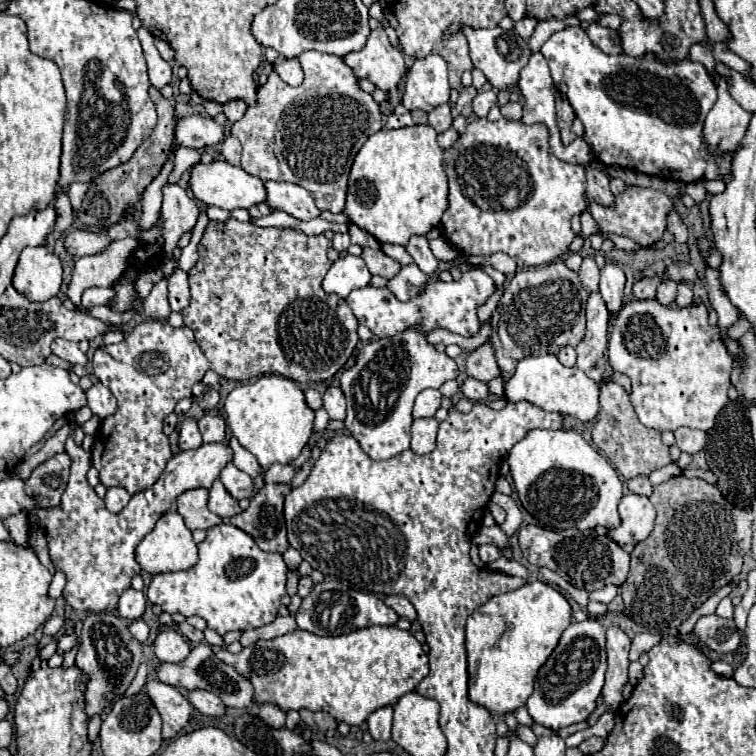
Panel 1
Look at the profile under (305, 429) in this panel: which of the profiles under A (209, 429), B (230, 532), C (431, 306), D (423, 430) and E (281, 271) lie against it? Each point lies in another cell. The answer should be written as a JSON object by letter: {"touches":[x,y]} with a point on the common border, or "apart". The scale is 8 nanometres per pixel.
{"A":{"touches":[224,419]},"B":"apart","C":"apart","D":"apart","E":{"touches":[275,374]}}

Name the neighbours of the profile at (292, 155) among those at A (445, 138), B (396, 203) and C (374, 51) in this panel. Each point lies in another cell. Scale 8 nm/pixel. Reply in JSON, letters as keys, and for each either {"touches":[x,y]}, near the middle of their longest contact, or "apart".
{"A":"apart","B":{"touches":[352,165]},"C":{"touches":[351,68]}}

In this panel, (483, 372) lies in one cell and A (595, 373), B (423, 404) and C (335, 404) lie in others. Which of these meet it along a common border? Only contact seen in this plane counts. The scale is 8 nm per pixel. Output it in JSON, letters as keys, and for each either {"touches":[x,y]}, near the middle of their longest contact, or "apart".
{"A":"apart","B":"apart","C":"apart"}

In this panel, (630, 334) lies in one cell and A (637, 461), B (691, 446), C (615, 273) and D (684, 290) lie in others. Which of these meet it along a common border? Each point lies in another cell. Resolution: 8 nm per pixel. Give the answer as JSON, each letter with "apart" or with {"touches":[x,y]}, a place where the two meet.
{"A":{"touches":[638,417]},"B":{"touches":[692,428]},"C":{"touches":[618,311]},"D":{"touches":[685,306]}}

